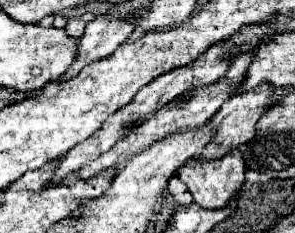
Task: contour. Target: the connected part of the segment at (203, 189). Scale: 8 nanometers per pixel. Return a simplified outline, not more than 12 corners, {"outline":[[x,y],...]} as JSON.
{"outline":[[238,149],[178,169],[194,201],[224,209],[242,189],[246,165]]}

